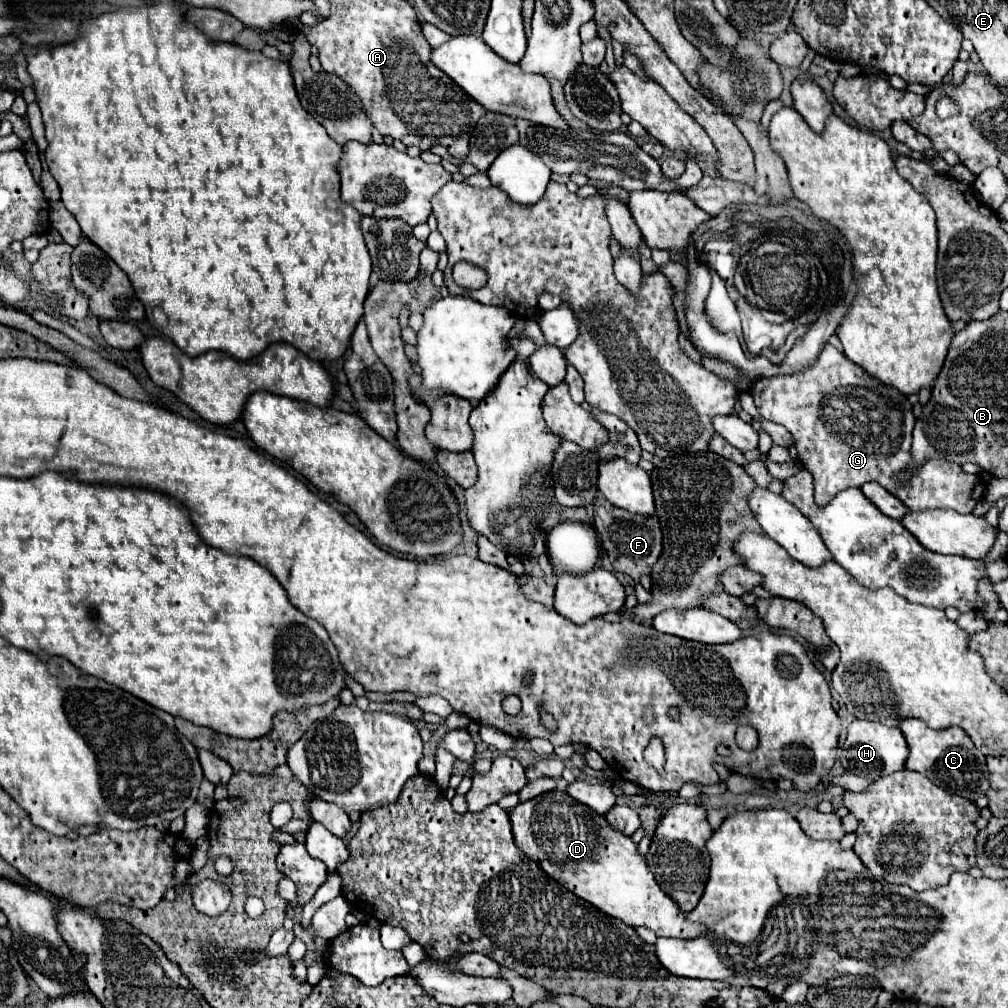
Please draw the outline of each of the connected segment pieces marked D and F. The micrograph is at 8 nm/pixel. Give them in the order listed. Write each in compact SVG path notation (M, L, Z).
M550 791L538 795L508 809L508 815L516 847L536 861L552 879L600 911L632 927L644 925L658 937L694 939L704 931L702 925L690 923L686 915L674 907L672 899L666 899L650 875L644 857L638 855L636 843L626 835L618 835L602 815L594 815L590 807L580 805L568 793Z
M610 503L594 507L594 529L600 535L602 547L606 549L610 563L616 571L630 575L636 583L642 575L648 575L662 553L662 531L656 515L632 515Z

